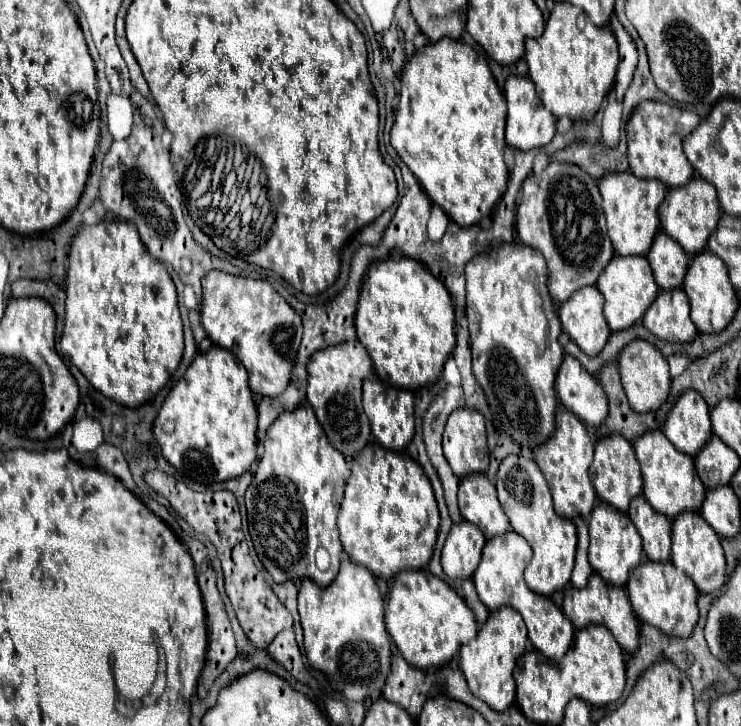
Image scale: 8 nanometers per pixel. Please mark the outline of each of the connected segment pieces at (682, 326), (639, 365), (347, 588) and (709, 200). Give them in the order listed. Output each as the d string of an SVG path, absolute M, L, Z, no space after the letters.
M681 288L659 290L655 302L643 314L643 326L665 342L687 342L697 336L689 318L689 300Z
M633 340L631 344L627 344L619 356L619 374L621 374L625 396L635 412L657 410L667 400L671 376L669 376L665 356L653 344L645 340Z
M347 556L341 560L337 578L327 588L319 588L311 580L301 580L299 586L307 660L313 668L327 674L337 692L353 702L377 698L389 674L391 640L385 630L383 606L373 574Z
M693 176L691 182L687 182L685 186L669 188L663 204L659 206L659 218L661 218L663 232L667 232L667 236L671 236L675 242L679 242L687 254L697 254L705 248L707 238L711 236L711 232L717 226L719 214L721 214L721 208L717 202L715 186L707 180L703 180L701 176Z

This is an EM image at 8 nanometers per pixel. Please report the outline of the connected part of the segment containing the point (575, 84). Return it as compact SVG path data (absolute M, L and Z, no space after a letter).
M557 2L549 14L545 32L539 38L525 40L525 60L529 64L529 78L533 80L543 106L551 110L553 116L591 120L613 86L619 52L617 40L609 28L587 22L581 30L577 26L579 14L581 10L577 6Z

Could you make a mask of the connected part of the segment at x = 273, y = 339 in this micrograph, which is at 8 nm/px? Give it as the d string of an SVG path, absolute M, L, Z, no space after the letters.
M211 270L203 278L201 322L209 340L235 352L249 374L249 388L259 396L275 398L289 384L293 360L301 342L301 316L265 280L231 276Z

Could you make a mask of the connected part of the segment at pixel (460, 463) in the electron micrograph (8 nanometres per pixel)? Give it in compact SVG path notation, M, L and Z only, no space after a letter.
M455 410L443 432L443 452L455 476L485 472L489 466L485 420L477 410Z

